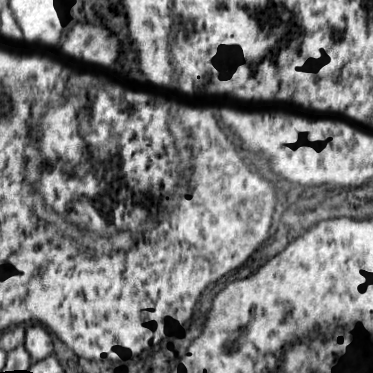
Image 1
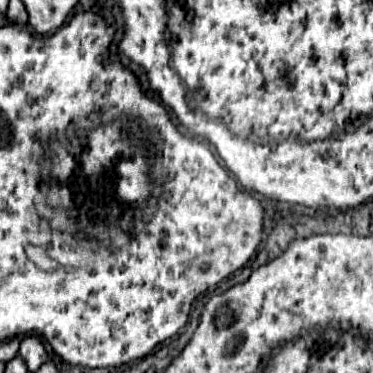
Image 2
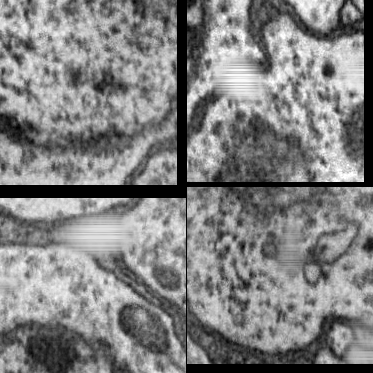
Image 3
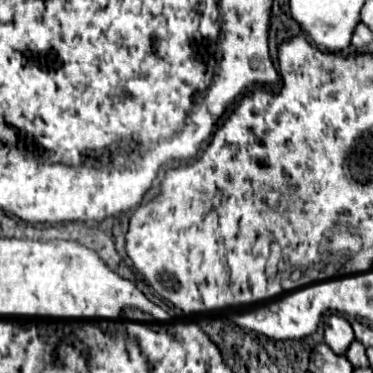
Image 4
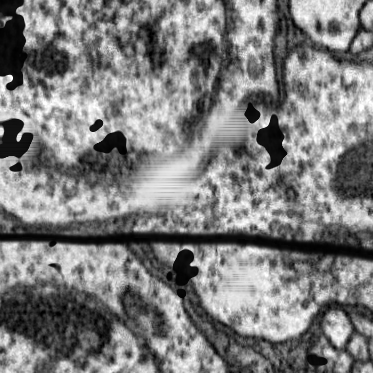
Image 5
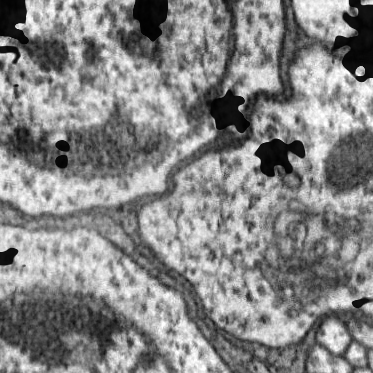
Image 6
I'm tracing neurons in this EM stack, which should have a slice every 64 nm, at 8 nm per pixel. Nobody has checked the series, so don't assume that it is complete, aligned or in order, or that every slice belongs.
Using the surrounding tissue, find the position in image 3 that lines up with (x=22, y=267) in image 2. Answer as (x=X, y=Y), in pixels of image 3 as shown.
(x=350, y=258)

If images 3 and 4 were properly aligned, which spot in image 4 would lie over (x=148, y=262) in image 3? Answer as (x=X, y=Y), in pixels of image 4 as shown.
(x=150, y=266)

